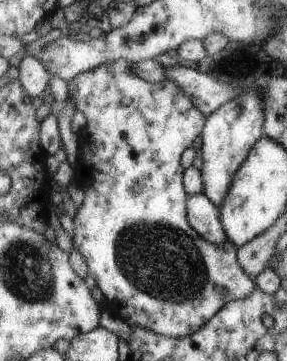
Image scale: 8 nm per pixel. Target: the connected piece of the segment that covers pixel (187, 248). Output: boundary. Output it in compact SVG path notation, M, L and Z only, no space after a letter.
M120 58L118 61L107 61L94 69L89 69L74 79L68 81L68 93L76 104L76 109L81 111L87 119L87 125L79 133L79 144L82 146L82 161L77 165L78 175L84 177L85 193L82 205L73 217L74 236L72 237L74 248L78 250L88 262L91 273L96 279L96 286L101 290L106 302L106 309L116 317L127 322L130 327L140 326L153 331L161 336L169 338L185 338L195 331L202 329L226 305L234 300L248 297L258 289L257 283L246 273L243 265L240 265L237 248L232 242L224 245L216 245L202 237L188 221L187 203L189 195L185 188L185 167L182 165L182 154L192 147L192 143L202 135L207 124L206 115L195 101L184 93L184 90L174 80L152 83L133 72L133 63Z

